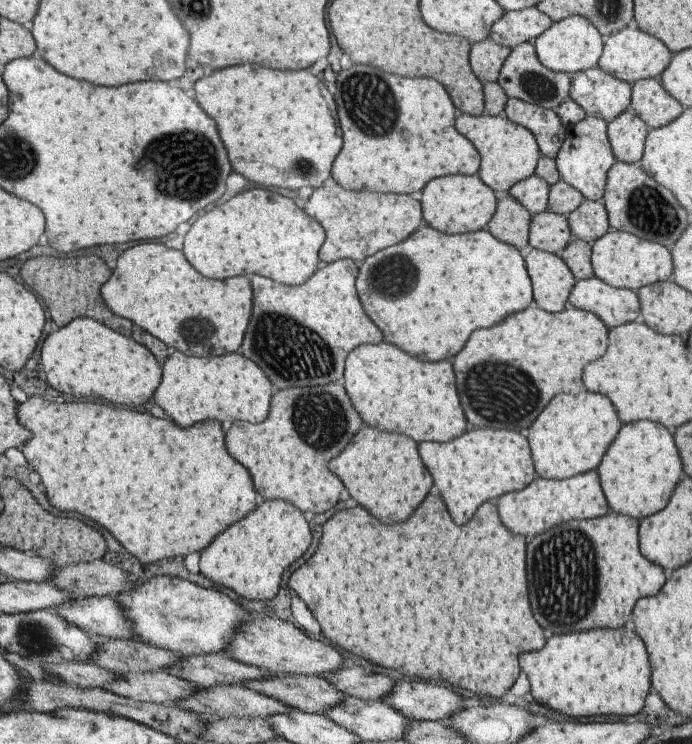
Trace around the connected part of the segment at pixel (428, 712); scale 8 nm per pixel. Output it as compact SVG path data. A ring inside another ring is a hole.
M404 680L395 683L392 693L380 700L402 712L408 720L443 723L473 702L456 694L454 688L444 684Z

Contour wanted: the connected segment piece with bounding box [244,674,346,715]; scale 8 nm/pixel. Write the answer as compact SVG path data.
M274 675L270 679L245 683L244 686L277 699L292 709L320 715L338 707L346 698L322 676Z

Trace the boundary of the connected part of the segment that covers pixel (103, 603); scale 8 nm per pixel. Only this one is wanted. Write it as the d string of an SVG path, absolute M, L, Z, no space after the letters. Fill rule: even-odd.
M110 595L72 599L56 608L57 614L87 634L101 639L133 639L130 622Z

